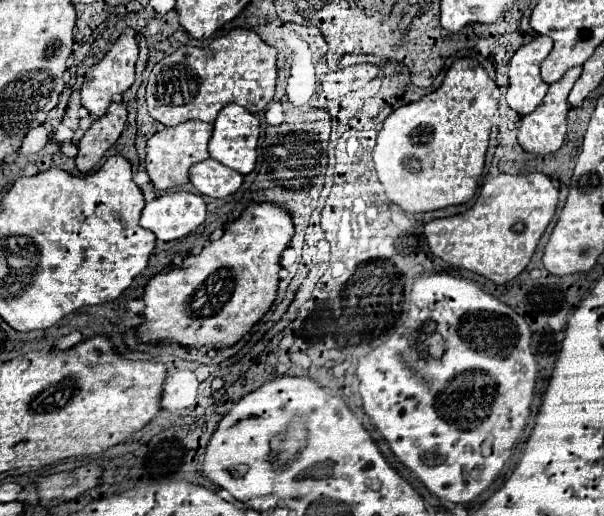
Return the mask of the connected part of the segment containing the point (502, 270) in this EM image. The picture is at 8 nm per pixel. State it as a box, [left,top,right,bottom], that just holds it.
[425,172,559,284]

